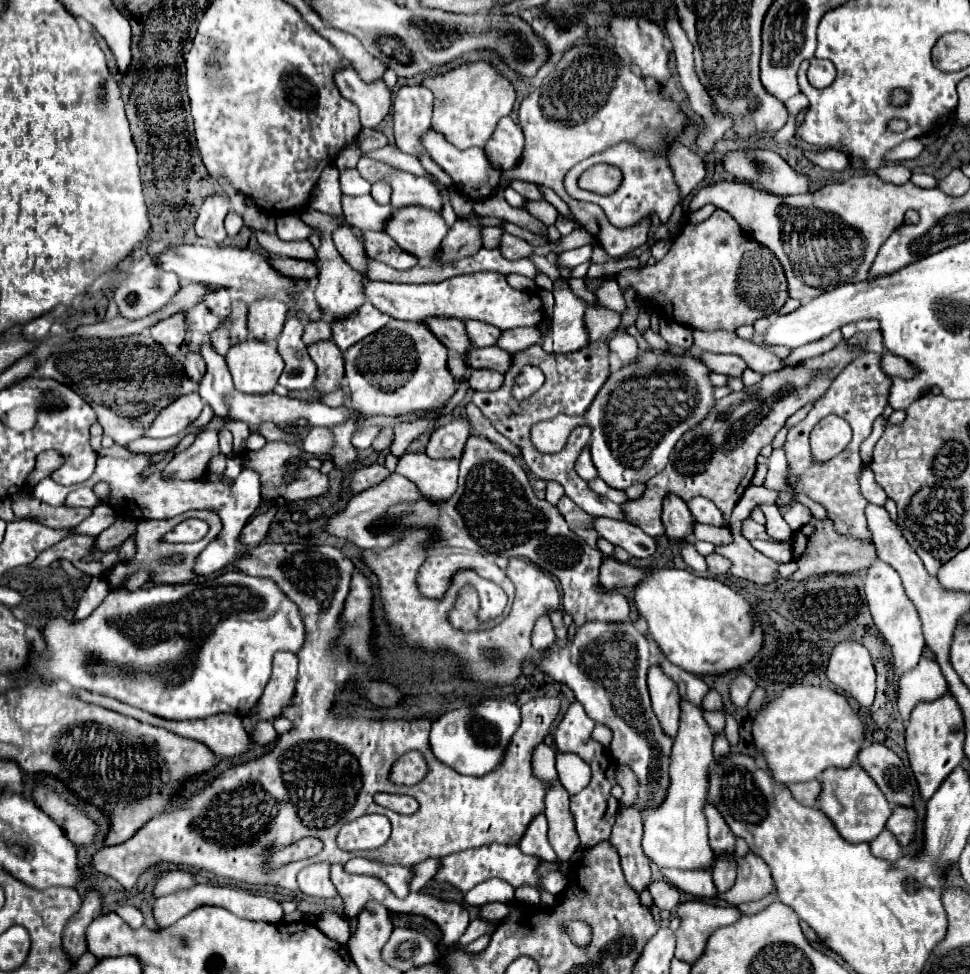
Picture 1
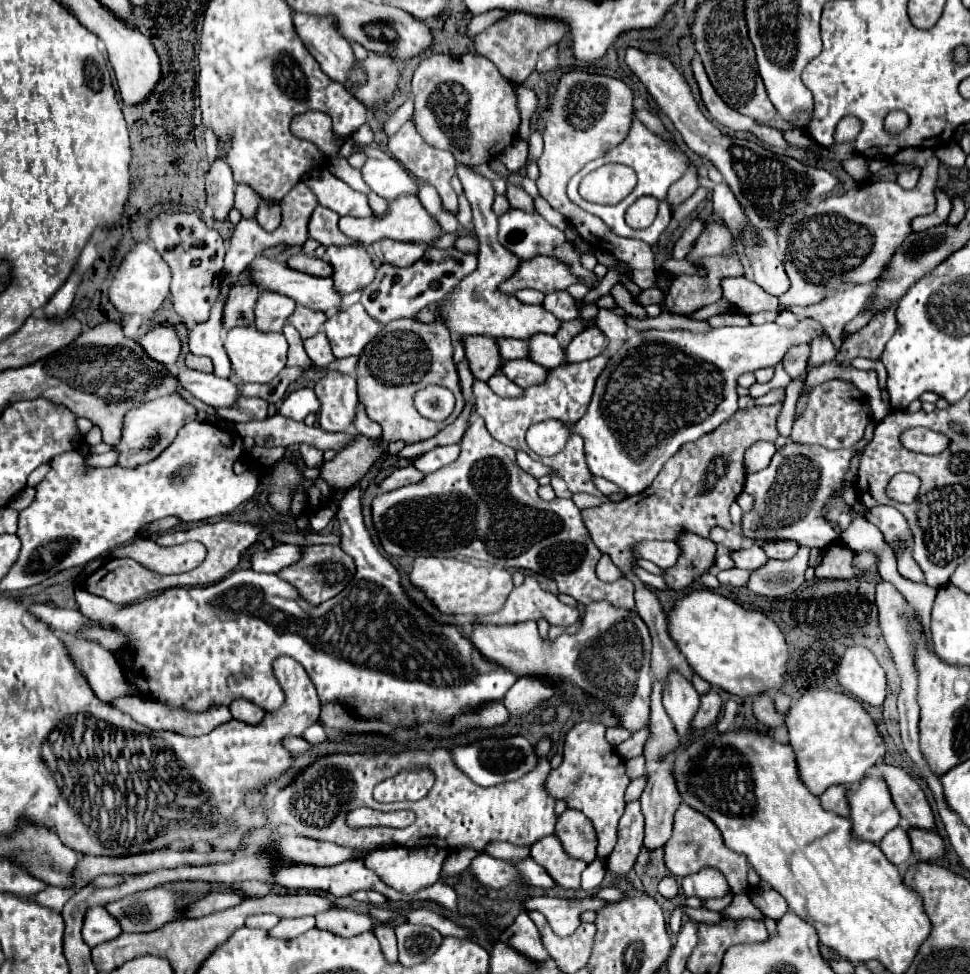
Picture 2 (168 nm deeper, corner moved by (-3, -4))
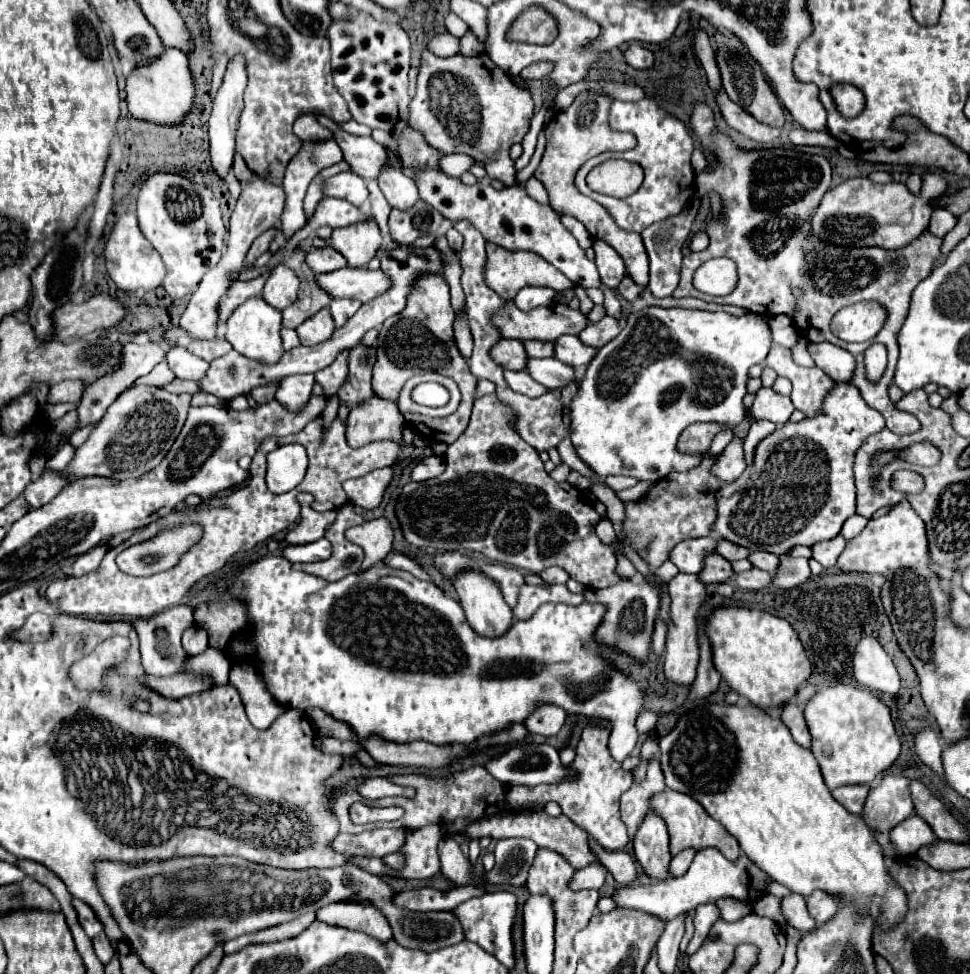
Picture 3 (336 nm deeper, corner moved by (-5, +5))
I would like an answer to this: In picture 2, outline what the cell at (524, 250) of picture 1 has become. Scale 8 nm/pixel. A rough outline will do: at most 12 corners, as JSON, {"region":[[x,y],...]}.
{"region":[[457,176],[473,208],[479,266],[443,302],[453,336],[529,340],[555,336],[561,320],[497,290],[521,260],[497,242],[491,182]]}

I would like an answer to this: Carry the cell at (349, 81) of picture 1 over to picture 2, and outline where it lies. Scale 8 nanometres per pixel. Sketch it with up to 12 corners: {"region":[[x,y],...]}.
{"region":[[293,12],[305,48],[333,80],[363,82],[331,16]]}

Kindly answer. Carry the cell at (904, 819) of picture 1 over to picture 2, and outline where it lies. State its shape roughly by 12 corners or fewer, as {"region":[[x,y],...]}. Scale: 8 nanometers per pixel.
{"region":[[909,828],[913,856],[931,862],[945,854],[937,832]]}

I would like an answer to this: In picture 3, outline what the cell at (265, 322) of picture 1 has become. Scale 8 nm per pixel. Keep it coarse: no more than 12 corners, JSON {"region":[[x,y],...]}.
{"region":[[277,265],[261,297],[277,311],[297,301],[297,275]]}

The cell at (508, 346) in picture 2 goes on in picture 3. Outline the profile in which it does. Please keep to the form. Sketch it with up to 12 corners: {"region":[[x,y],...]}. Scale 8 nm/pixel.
{"region":[[523,341],[529,357],[551,357],[553,343]]}

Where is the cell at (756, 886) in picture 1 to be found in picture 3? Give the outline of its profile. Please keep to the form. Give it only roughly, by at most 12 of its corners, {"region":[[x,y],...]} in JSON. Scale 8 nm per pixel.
{"region":[[797,893],[781,899],[787,923],[809,933],[815,921]]}

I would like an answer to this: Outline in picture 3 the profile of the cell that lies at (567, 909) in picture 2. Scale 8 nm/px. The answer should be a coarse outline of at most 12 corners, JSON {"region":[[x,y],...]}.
{"region":[[697,851],[683,877],[619,887],[621,909],[671,921],[723,897],[755,901],[769,877],[743,853]]}

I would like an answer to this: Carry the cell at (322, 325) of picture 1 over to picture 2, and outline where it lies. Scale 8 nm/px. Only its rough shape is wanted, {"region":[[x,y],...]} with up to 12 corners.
{"region":[[297,306],[287,322],[301,338],[321,332],[327,316],[321,310]]}

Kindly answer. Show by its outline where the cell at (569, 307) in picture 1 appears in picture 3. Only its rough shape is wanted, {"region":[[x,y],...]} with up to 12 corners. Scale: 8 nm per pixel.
{"region":[[619,321],[589,323],[579,339],[595,349],[619,335]]}

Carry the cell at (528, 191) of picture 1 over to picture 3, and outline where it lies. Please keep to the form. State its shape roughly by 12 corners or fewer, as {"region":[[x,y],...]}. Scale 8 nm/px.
{"region":[[443,155],[441,167],[449,177],[459,177],[475,165],[469,155]]}

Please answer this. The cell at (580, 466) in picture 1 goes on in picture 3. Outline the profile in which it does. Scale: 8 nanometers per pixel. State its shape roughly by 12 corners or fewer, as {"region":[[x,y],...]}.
{"region":[[621,475],[605,477],[605,483],[613,491],[633,487],[637,481],[633,477]]}

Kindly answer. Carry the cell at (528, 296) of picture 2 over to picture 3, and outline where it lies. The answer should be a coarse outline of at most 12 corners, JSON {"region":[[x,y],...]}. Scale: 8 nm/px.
{"region":[[525,287],[515,305],[529,311],[551,305],[555,291],[549,287]]}

